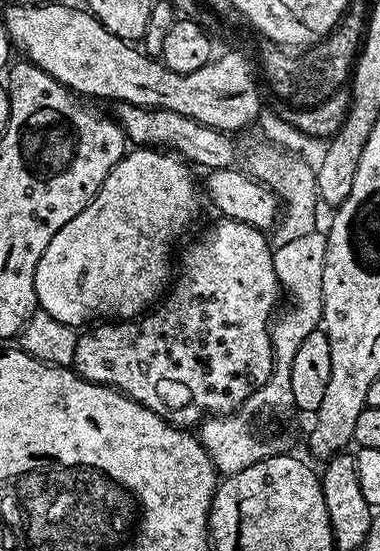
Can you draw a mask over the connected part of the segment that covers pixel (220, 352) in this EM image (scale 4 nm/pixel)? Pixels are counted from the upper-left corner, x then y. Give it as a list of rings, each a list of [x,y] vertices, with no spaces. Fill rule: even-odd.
[[[220,219],[217,222],[217,225],[201,241],[194,242],[185,251],[184,258],[181,261],[179,258],[178,273],[180,269],[180,278],[177,279],[176,286],[174,286],[174,281],[171,288],[167,290],[166,296],[155,308],[138,317],[112,319],[107,323],[96,323],[91,327],[85,328],[77,336],[76,346],[74,347],[74,359],[71,363],[71,368],[79,373],[85,381],[92,381],[95,385],[107,385],[109,389],[117,389],[119,393],[126,394],[142,407],[154,411],[154,415],[158,415],[162,420],[167,421],[168,424],[185,431],[199,426],[200,422],[209,415],[235,414],[239,410],[236,408],[251,395],[252,389],[253,393],[259,390],[268,382],[268,377],[272,374],[272,335],[270,326],[274,320],[274,314],[277,312],[276,300],[279,297],[281,300],[282,297],[282,290],[276,278],[274,263],[272,262],[273,246],[270,244],[269,238],[252,225],[227,219]]]

